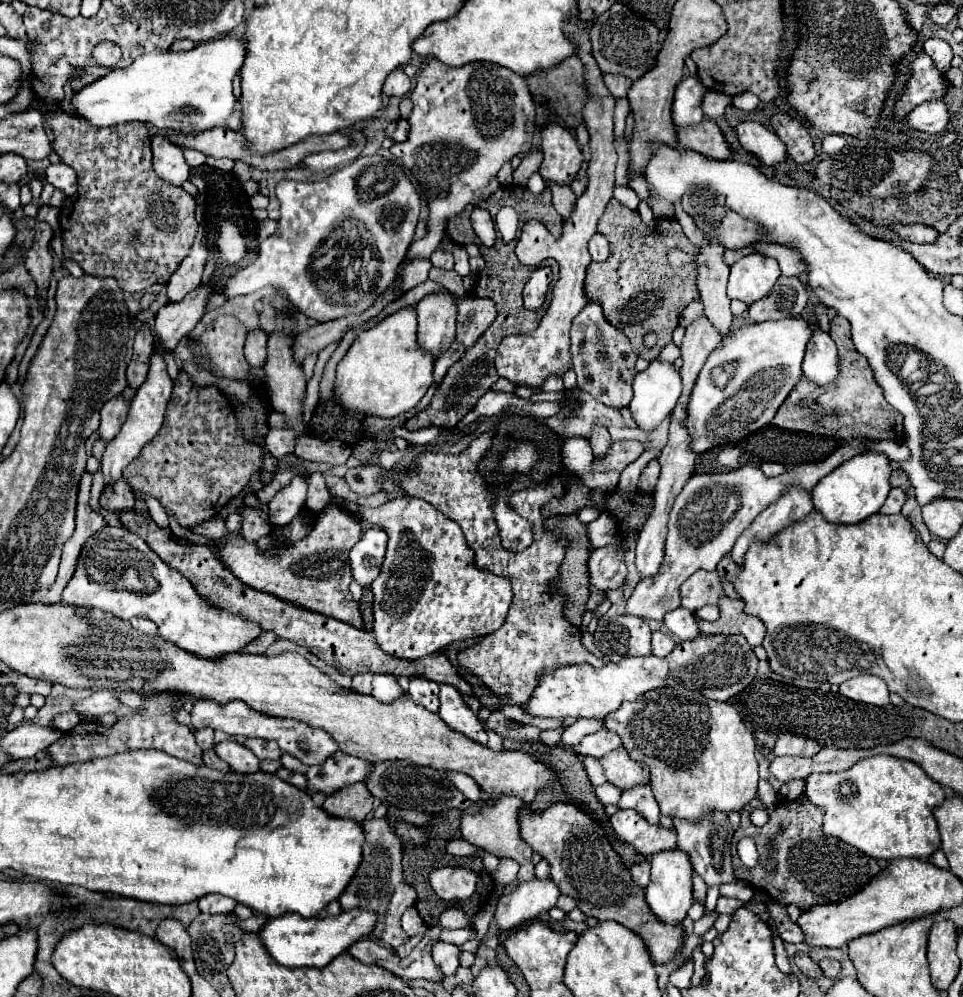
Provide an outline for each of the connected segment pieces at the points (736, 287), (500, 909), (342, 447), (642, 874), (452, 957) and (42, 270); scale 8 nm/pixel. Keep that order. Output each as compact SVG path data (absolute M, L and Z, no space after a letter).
M761 254L743 256L735 264L731 264L727 294L729 298L753 304L771 292L779 276L781 272L775 258Z
M529 880L521 882L511 894L501 896L495 910L495 924L501 932L509 932L539 914L549 912L559 898L559 888L553 880Z
M299 436L295 454L305 460L339 466L347 462L347 458L351 456L351 448L339 440L319 440L313 436Z
M643 860L643 862L639 862L639 864L635 864L633 868L631 868L631 878L633 878L633 882L637 884L637 886L641 886L641 888L645 888L645 884L649 884L649 862L647 860Z
M437 942L433 946L433 960L443 976L453 976L459 968L459 948L447 942Z
M37 224L35 244L27 250L27 258L25 258L25 266L27 266L29 274L35 278L37 292L43 300L45 300L45 294L49 288L49 278L53 272L53 258L51 258L51 250L49 250L51 236L53 236L53 230L49 228L49 224Z

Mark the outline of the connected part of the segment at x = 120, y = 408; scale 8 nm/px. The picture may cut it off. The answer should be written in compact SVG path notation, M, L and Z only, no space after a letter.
M121 396L105 402L105 406L101 408L101 424L97 430L103 442L111 442L117 436L121 424L125 422L127 408L129 408L129 402L125 402Z

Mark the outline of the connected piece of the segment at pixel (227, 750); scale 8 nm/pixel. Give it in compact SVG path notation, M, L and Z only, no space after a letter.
M225 740L225 742L219 742L215 746L215 752L221 760L225 760L233 772L241 772L241 774L253 774L259 770L259 764L261 760L249 752L249 749L245 748L243 744L235 742L235 740Z

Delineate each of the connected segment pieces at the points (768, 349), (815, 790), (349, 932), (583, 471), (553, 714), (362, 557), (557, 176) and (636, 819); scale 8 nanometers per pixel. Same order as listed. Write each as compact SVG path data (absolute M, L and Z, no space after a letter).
M803 316L749 324L735 330L711 352L693 386L685 422L695 452L737 442L773 420L803 376L801 362L813 336L813 324L815 320L809 322Z
M879 754L861 758L843 772L809 774L805 778L803 796L807 796L809 802L823 812L823 832L827 832L827 836L839 838L865 852L867 856L873 856L875 860L895 860L903 856L927 860L941 846L933 810L945 802L945 792L935 780L925 774L919 764L911 760Z
M355 908L351 912L343 912L335 918L331 918L331 916L327 916L327 918L303 918L303 916L297 916L293 912L287 912L283 916L269 918L257 934L259 934L265 950L269 952L269 956L277 964L287 966L287 968L301 968L301 966L323 968L323 964L329 964L345 948L349 948L357 940L369 936L373 926L375 926L375 914L359 910L359 908Z
M571 436L565 440L563 444L563 464L575 472L581 482L587 488L597 488L601 492L613 492L621 472L617 470L609 470L609 472L597 472L595 470L595 456L593 450L589 446L589 440L585 436Z
M697 636L693 640L685 640L673 648L673 652L667 658L657 658L657 656L647 656L647 658L625 658L619 664L605 664L603 668L595 668L587 662L575 664L575 666L565 666L553 672L547 672L545 676L539 678L539 686L533 690L531 700L527 704L527 712L539 718L601 718L621 706L621 702L637 700L645 692L657 690L657 688L689 688L693 692L699 692L701 696L709 700L729 700L737 692L741 692L747 684L751 684L757 676L759 668L759 658L753 652L753 646L745 640L745 636Z
M367 528L361 540L351 548L351 572L361 586L371 586L379 576L387 552L387 534L381 528Z
M545 124L541 126L541 150L543 150L543 164L539 174L551 182L569 184L575 178L583 154L577 146L577 140L569 134L567 128L559 124Z
M633 810L615 812L611 816L611 826L623 842L631 844L643 856L653 856L657 852L677 848L673 830L649 824Z

